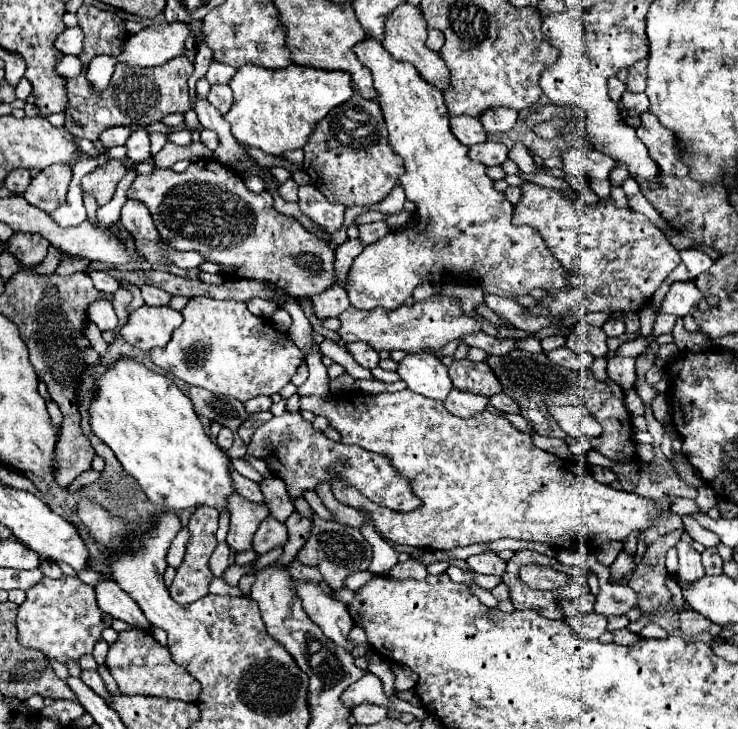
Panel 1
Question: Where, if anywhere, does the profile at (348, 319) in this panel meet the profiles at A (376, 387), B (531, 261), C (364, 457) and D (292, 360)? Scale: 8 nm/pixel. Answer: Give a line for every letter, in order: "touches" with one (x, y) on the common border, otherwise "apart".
A: apart
B: touches (376, 307)
C: apart
D: apart

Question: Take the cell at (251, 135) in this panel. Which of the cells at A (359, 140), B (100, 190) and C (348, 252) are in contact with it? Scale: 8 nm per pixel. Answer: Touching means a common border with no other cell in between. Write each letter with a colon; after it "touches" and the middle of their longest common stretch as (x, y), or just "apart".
A: touches (323, 118)
B: apart
C: apart

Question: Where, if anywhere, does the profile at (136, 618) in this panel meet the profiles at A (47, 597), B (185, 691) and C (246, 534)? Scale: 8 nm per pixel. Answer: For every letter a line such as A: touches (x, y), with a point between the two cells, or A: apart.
A: touches (99, 606)
B: touches (138, 629)
C: apart

